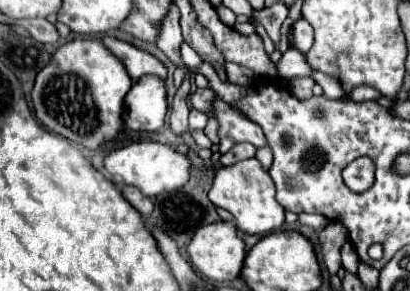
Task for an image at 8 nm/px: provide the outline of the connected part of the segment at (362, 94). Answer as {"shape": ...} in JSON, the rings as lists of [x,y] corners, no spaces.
{"shape":[[[358,87],[358,89],[354,89],[350,93],[350,97],[354,101],[370,101],[370,99],[380,99],[382,95],[376,89],[372,89],[372,87]]]}

